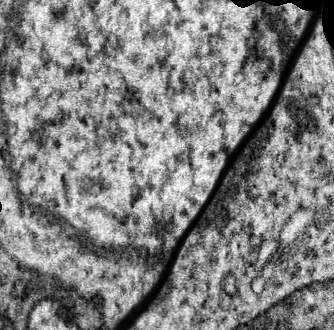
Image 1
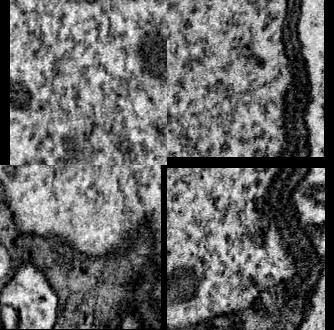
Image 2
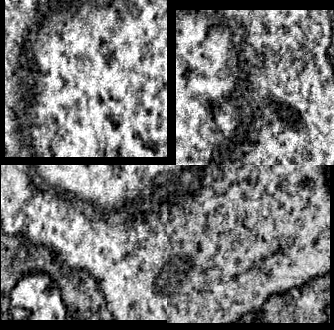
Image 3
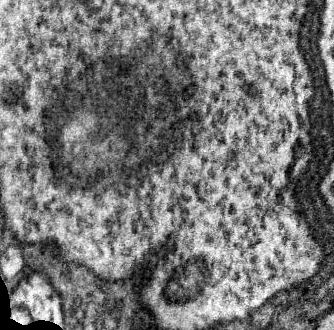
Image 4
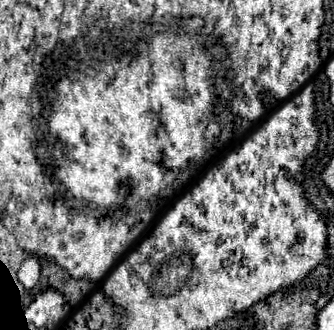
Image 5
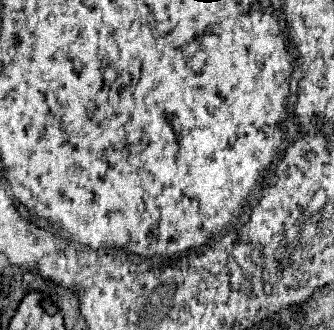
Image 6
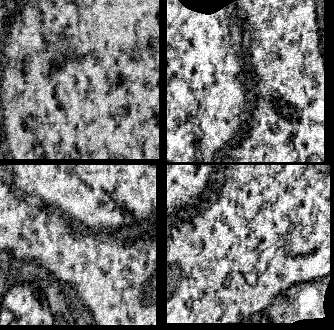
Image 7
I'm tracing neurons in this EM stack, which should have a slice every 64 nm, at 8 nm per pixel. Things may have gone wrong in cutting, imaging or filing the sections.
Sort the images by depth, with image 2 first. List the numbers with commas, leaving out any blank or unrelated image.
2, 4, 5, 3, 7, 1, 6

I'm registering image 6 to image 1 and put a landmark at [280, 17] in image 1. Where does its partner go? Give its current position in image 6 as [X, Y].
[268, 9]

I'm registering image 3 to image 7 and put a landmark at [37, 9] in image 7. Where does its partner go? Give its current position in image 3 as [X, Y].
[49, 8]

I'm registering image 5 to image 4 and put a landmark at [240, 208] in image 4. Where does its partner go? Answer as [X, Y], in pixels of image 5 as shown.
[229, 199]

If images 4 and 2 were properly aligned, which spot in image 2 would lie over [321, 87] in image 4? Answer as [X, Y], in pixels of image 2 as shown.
[310, 78]

